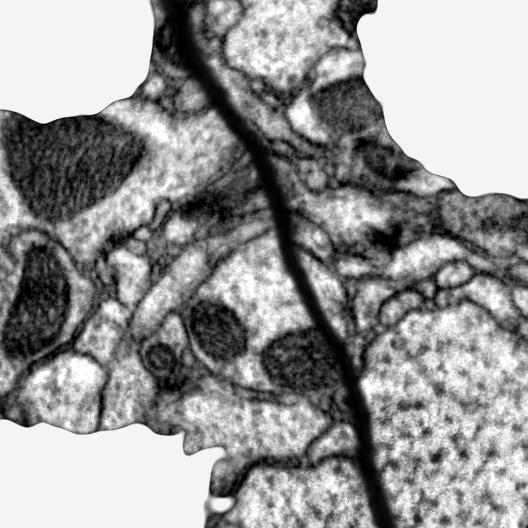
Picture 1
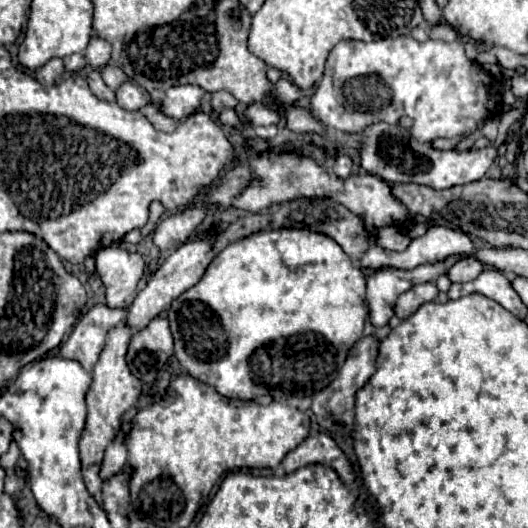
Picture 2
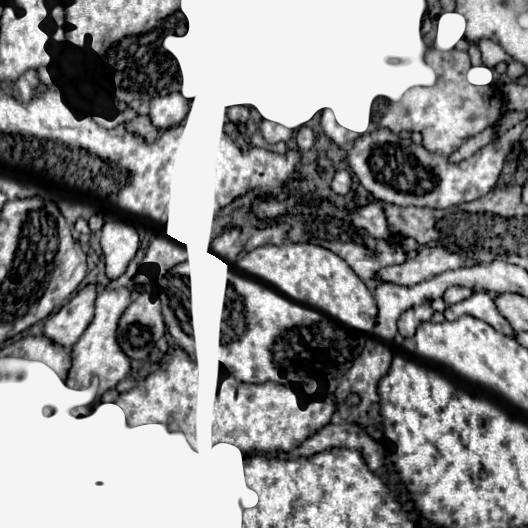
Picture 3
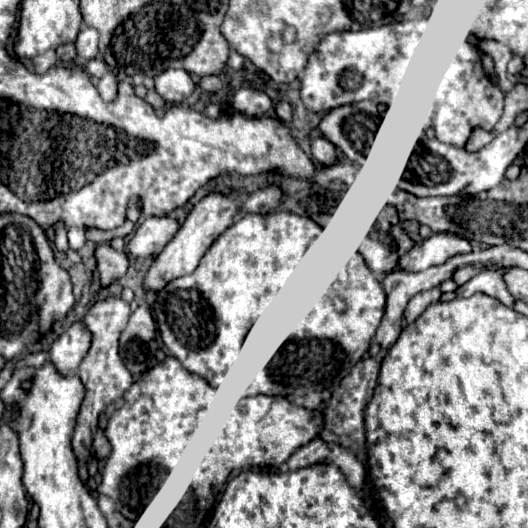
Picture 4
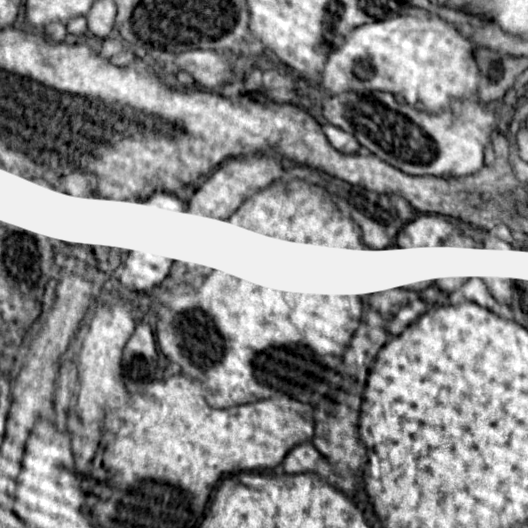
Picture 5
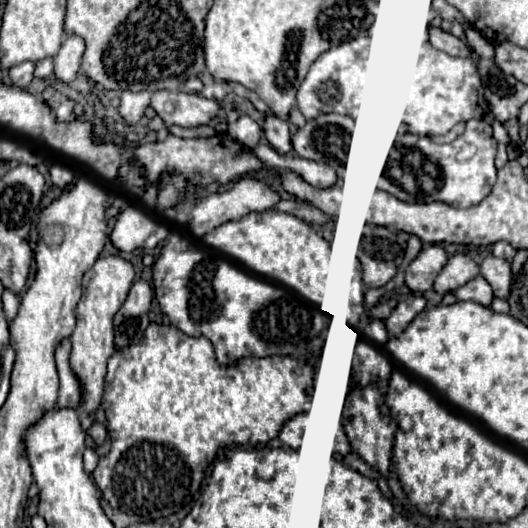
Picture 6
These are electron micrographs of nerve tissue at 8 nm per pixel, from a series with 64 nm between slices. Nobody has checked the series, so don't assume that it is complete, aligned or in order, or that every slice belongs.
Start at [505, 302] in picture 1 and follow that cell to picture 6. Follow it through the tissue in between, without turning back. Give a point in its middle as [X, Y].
[478, 290]

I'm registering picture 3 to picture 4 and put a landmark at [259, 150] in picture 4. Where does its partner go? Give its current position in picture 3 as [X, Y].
[280, 177]

